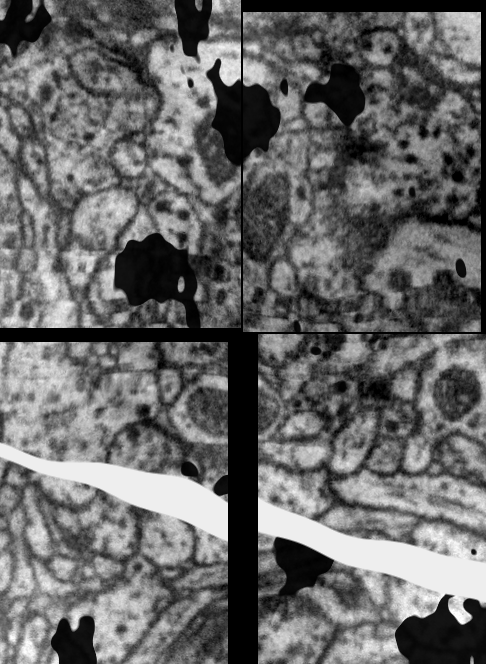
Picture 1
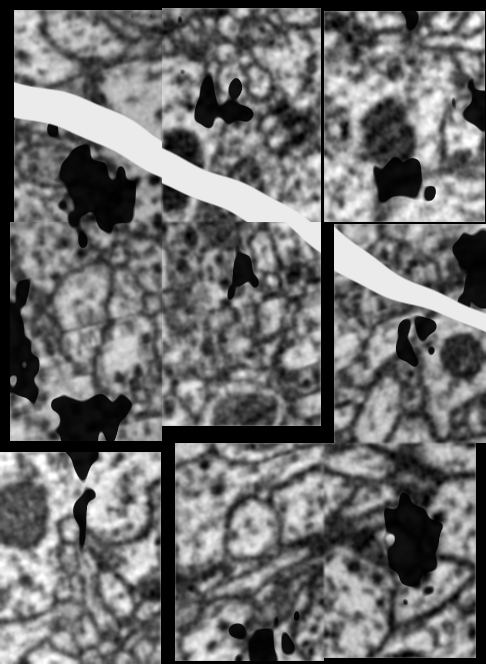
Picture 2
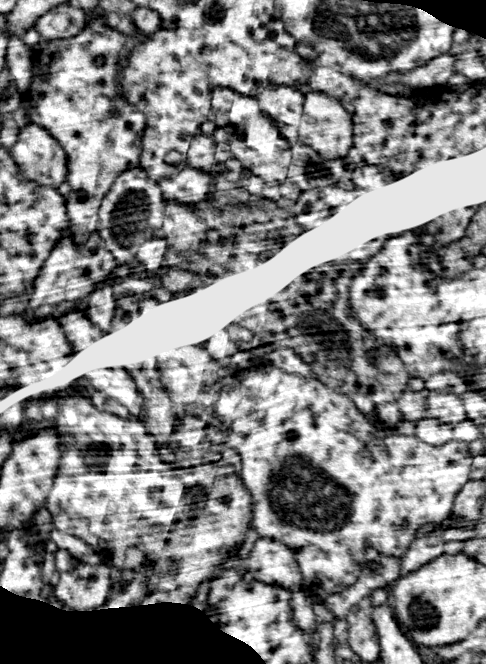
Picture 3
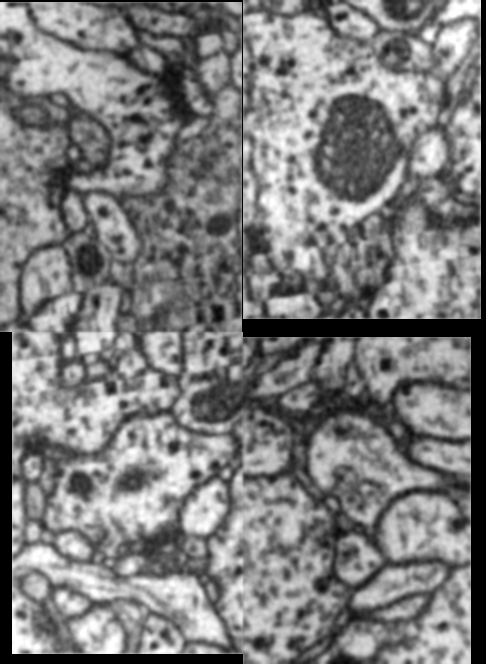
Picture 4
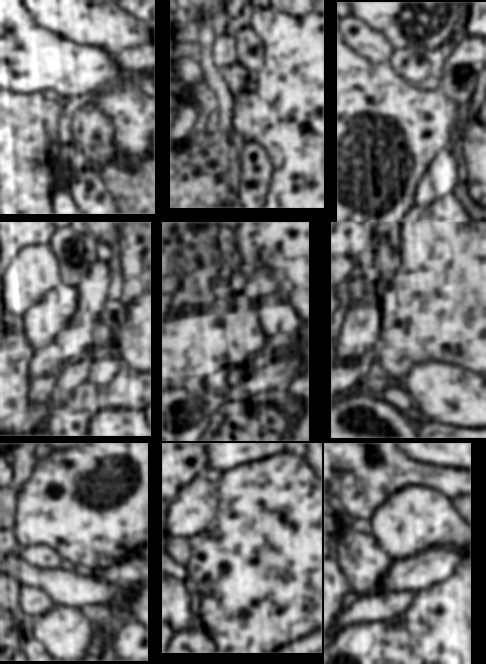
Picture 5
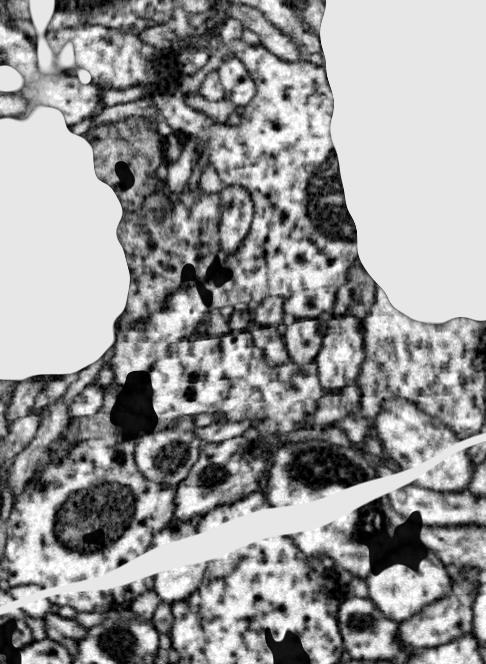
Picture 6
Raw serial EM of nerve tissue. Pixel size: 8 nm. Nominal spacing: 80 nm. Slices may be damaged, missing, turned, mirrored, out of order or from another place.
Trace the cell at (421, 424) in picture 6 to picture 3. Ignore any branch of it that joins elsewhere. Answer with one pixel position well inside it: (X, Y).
(26, 475)

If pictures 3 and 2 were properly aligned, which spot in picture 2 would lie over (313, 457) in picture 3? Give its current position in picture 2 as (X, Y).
(348, 160)

